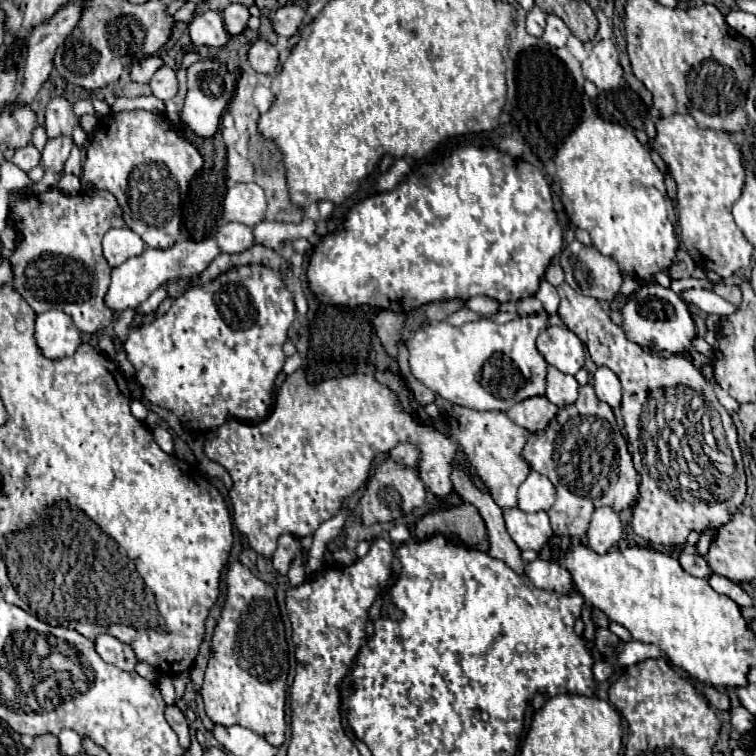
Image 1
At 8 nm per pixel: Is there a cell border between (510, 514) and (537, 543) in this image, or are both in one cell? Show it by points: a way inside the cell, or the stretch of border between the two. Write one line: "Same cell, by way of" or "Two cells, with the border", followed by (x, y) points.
Same cell, by way of (526, 528)

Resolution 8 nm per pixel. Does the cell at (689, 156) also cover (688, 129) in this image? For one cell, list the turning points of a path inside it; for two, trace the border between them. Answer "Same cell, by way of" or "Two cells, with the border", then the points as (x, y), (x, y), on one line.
Same cell, by way of (693, 143)

